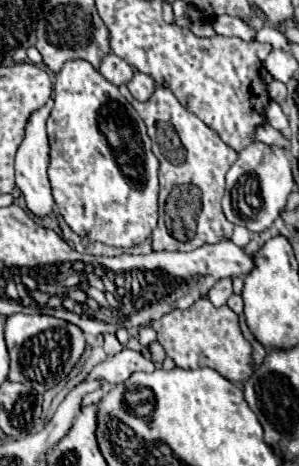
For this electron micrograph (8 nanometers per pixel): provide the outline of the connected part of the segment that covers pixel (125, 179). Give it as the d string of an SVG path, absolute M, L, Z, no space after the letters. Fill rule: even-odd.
M71 60L57 74L55 82L55 106L47 120L49 136L49 168L47 176L53 188L55 210L65 224L91 242L101 242L117 248L133 248L151 238L157 226L157 196L159 196L159 160L151 150L143 120L135 108L119 94L117 86L109 84L89 62Z

